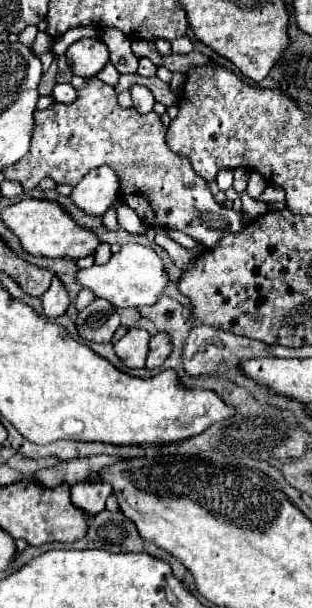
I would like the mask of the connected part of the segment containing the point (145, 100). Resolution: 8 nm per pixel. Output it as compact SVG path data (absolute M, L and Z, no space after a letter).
M134 84L130 88L130 94L132 94L132 104L134 108L140 112L140 114L148 114L154 106L154 96L152 92L146 88L146 86L140 86L140 84Z

